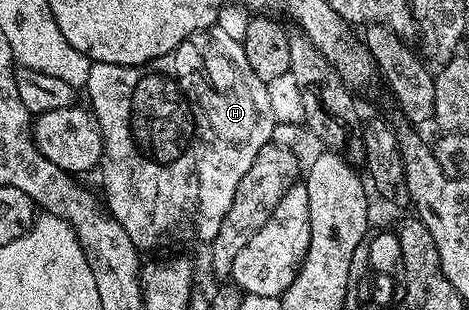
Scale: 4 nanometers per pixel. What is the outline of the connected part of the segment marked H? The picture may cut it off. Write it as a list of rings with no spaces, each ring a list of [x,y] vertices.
[[[215,25],[208,28],[207,31],[196,33],[190,39],[185,39],[175,51],[164,53],[164,57],[156,57],[152,61],[140,64],[139,67],[91,62],[90,72],[86,78],[84,94],[90,98],[88,107],[94,118],[98,120],[98,128],[102,134],[102,162],[100,164],[100,172],[102,171],[102,191],[106,194],[104,207],[110,216],[118,222],[120,229],[124,229],[124,233],[128,233],[128,237],[132,237],[134,246],[138,248],[139,252],[146,253],[146,251],[152,250],[153,247],[166,247],[169,243],[202,243],[202,245],[208,245],[214,240],[216,233],[220,233],[220,224],[224,222],[224,213],[228,213],[228,209],[232,205],[232,197],[236,197],[236,185],[240,185],[240,177],[244,177],[244,173],[248,173],[248,169],[252,169],[252,161],[256,161],[256,153],[260,153],[260,149],[264,149],[264,145],[275,138],[274,127],[276,128],[276,120],[272,113],[272,101],[268,101],[268,89],[266,85],[265,81],[260,77],[256,77],[256,73],[252,73],[252,65],[248,65],[248,57],[244,53],[241,42],[239,42],[235,36],[233,39],[233,37],[222,28],[222,25]]]

